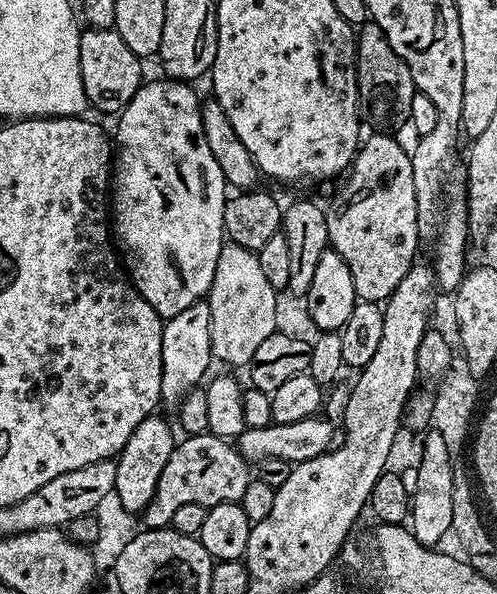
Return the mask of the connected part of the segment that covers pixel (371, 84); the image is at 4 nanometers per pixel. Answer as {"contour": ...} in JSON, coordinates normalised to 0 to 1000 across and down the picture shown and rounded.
{"contour":[[[744,34],[730,39],[718,51],[718,69],[714,74],[714,126],[722,143],[722,190],[728,204],[738,205],[763,222],[793,221],[793,212],[821,210],[827,195],[827,177],[831,162],[839,157],[831,141],[831,128],[791,88],[775,54],[755,37]]]}

